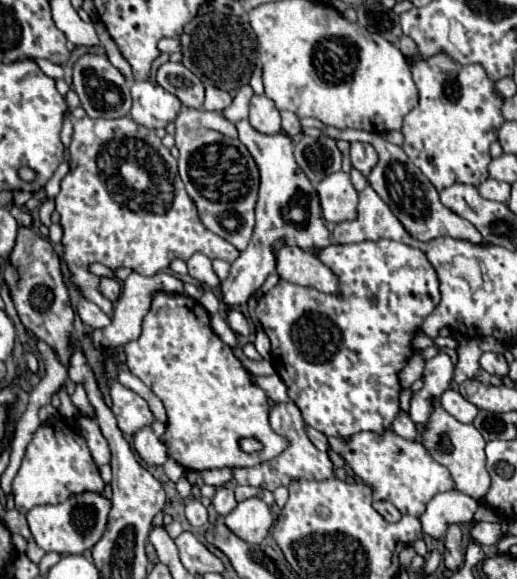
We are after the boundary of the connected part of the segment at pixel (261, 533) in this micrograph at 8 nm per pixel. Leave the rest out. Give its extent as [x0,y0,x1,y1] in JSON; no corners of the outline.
[225,497,273,545]

